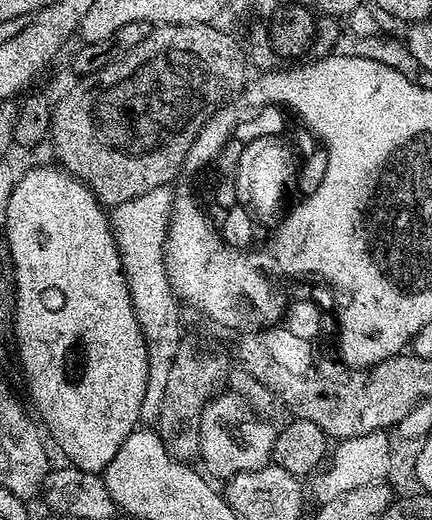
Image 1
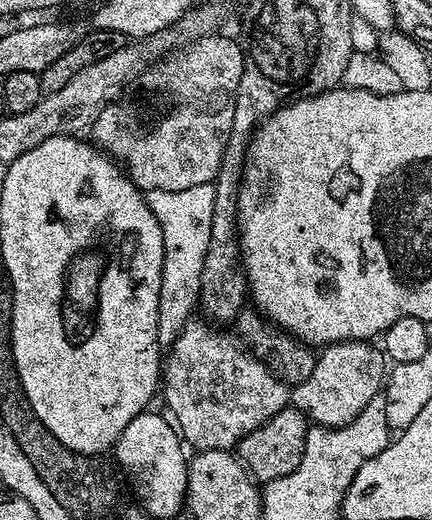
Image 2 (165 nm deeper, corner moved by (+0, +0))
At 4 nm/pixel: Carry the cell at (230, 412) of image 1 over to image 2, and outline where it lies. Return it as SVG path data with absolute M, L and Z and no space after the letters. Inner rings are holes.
M189 322L178 334L178 338L167 349L162 364L162 396L168 403L171 419L179 435L196 450L232 450L239 445L250 430L258 430L278 410L289 407L290 388L283 384L261 360L255 360L242 347L235 335L223 332L223 327L208 322Z

